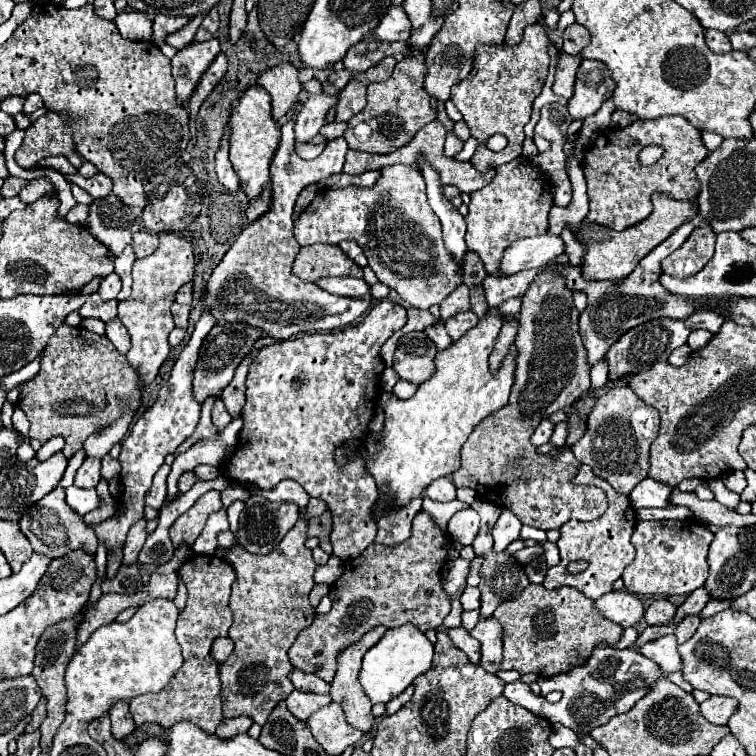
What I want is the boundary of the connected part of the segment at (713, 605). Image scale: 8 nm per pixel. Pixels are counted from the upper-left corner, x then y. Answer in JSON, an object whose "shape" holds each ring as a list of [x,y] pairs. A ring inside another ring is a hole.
{"shape":[[[710,599],[700,613],[700,618],[709,618],[731,606],[733,600]]]}

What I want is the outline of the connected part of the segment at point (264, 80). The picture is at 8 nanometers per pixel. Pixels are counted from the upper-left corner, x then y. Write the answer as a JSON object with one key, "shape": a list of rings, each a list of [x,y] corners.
{"shape":[[[289,62],[277,64],[259,74],[257,84],[263,86],[273,98],[273,118],[275,120],[283,120],[285,114],[297,102],[297,96],[301,92],[301,82],[297,74],[299,70]]]}

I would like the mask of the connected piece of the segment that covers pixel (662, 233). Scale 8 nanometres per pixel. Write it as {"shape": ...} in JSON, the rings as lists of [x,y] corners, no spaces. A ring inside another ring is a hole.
{"shape":[[[667,194],[653,196],[653,214],[643,220],[641,224],[635,224],[633,228],[627,228],[625,232],[609,232],[609,228],[597,228],[597,224],[581,224],[579,236],[581,244],[585,248],[585,262],[583,262],[583,276],[587,280],[621,280],[629,276],[635,266],[665,238],[669,238],[683,222],[699,222],[699,210],[693,202],[681,202],[673,200]]]}

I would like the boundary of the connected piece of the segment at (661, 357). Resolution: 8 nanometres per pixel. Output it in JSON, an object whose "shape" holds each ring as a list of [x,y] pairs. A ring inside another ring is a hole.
{"shape":[[[697,312],[693,318],[687,320],[671,320],[671,318],[657,318],[651,322],[645,322],[633,330],[629,330],[627,334],[623,334],[617,344],[613,344],[613,348],[607,354],[607,366],[609,366],[609,380],[621,380],[625,376],[635,376],[639,372],[649,370],[655,362],[665,362],[669,358],[669,354],[683,346],[687,342],[687,336],[697,330],[709,330],[711,334],[717,334],[721,330],[721,324],[725,322],[723,316],[715,314],[715,312]]]}

